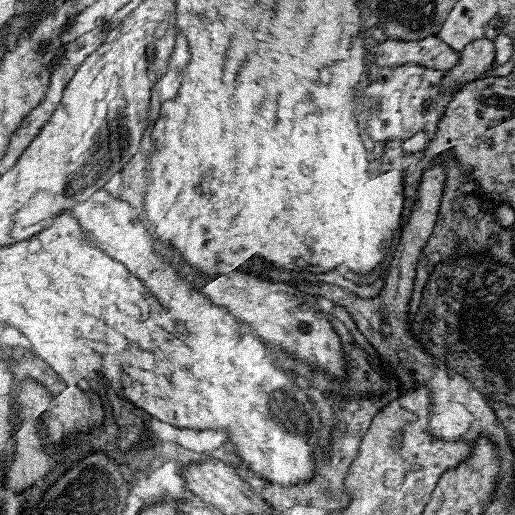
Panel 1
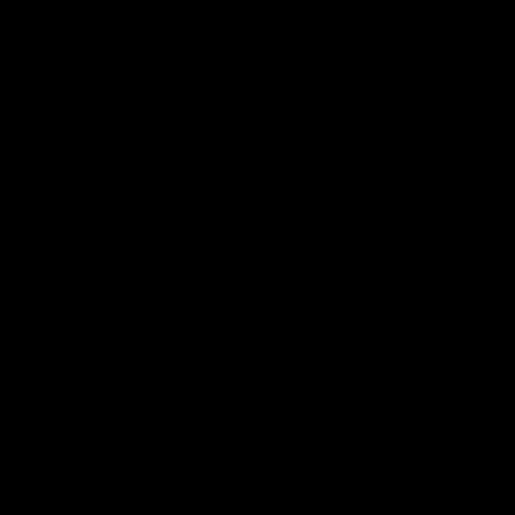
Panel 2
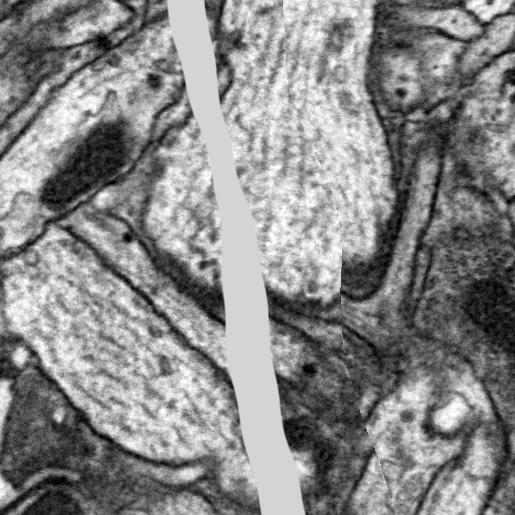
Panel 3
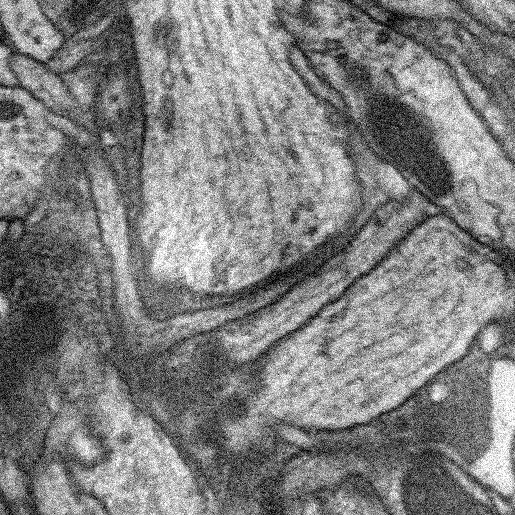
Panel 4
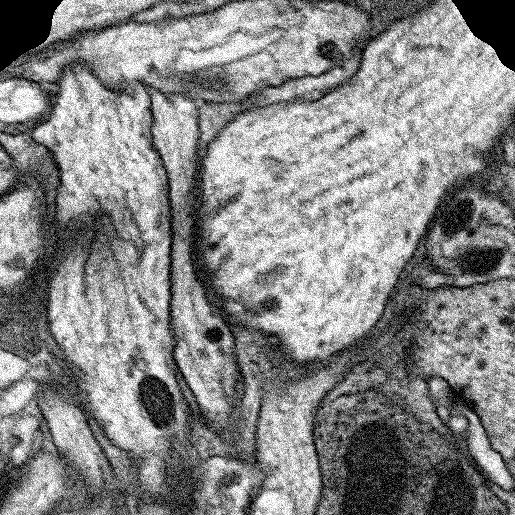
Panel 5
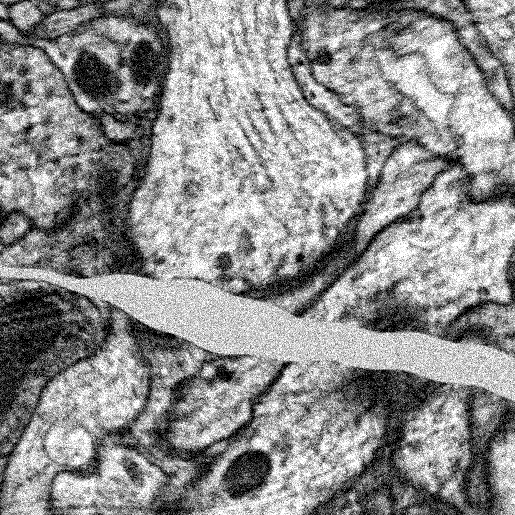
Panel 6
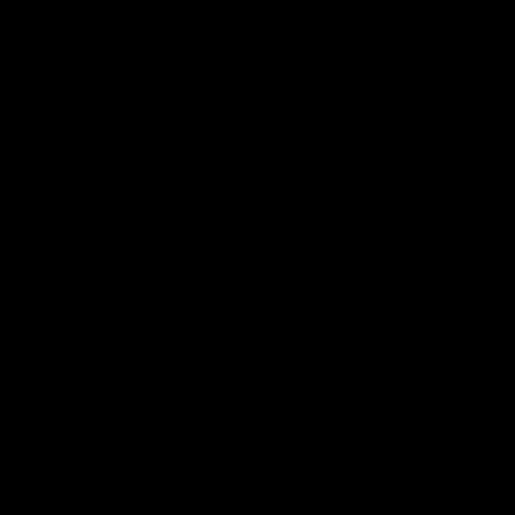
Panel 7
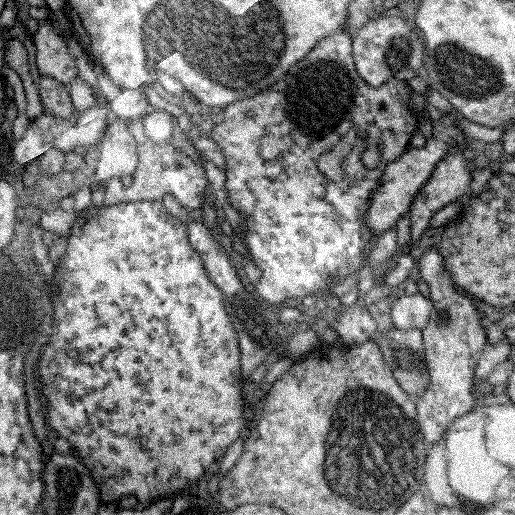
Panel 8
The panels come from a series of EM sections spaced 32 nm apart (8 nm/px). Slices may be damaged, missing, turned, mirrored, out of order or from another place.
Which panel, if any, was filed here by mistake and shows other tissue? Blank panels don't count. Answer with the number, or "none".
8

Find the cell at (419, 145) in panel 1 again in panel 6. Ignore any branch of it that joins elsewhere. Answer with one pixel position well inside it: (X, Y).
(120, 132)

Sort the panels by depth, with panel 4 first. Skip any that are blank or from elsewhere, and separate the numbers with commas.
4, 3, 1, 5, 6

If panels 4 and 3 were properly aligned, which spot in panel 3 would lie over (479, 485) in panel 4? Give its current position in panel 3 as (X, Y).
(7, 511)

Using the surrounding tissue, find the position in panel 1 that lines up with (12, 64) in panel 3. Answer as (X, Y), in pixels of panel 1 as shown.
(22, 61)

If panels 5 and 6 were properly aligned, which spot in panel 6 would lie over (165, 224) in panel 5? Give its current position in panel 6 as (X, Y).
(348, 276)

